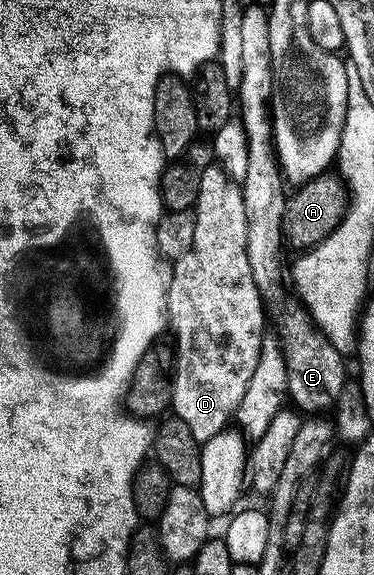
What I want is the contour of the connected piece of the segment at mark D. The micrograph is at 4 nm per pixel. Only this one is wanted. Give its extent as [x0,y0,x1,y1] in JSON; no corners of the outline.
[166,186,267,443]

